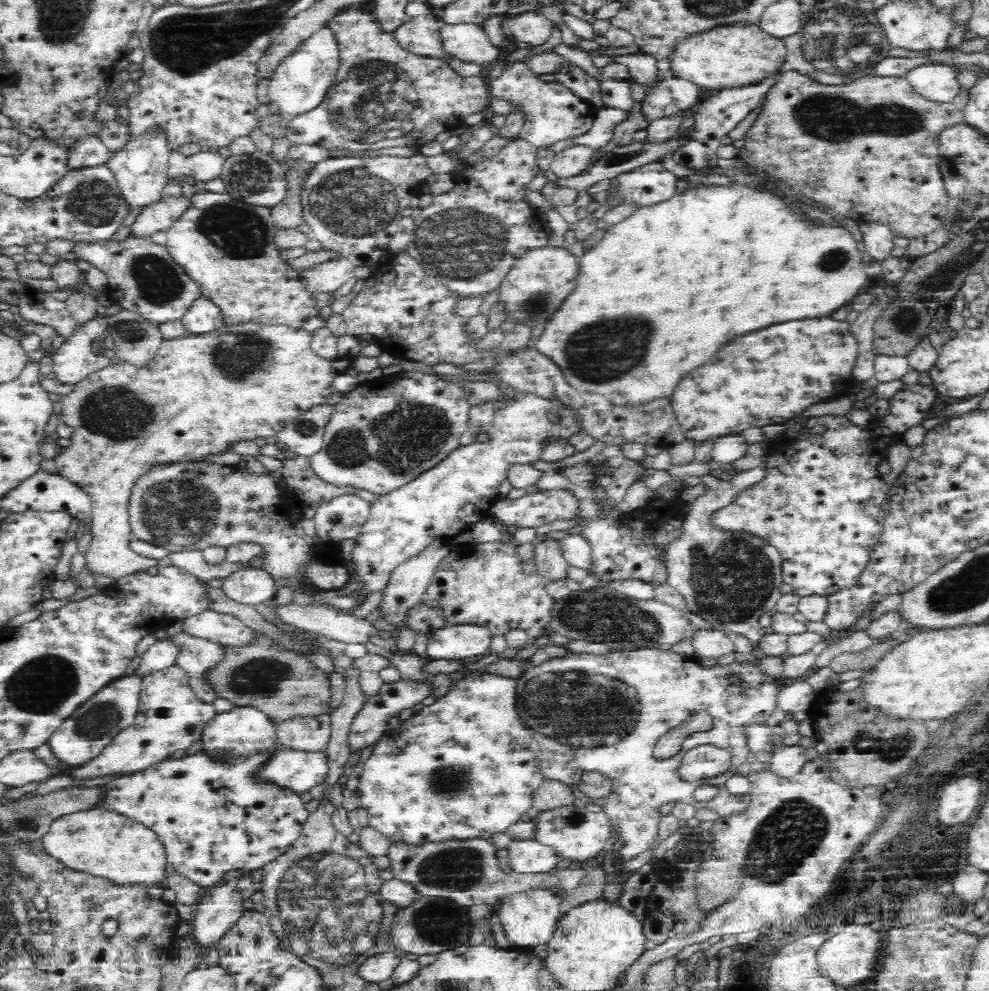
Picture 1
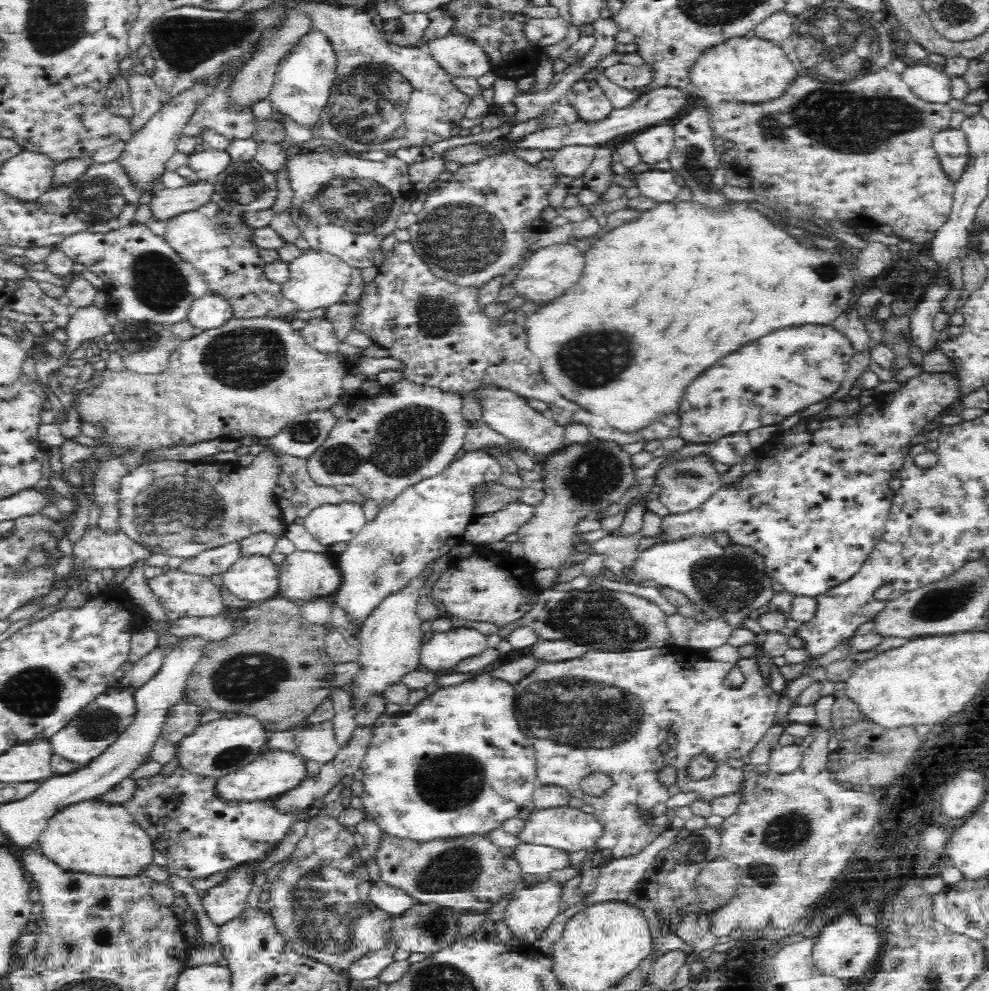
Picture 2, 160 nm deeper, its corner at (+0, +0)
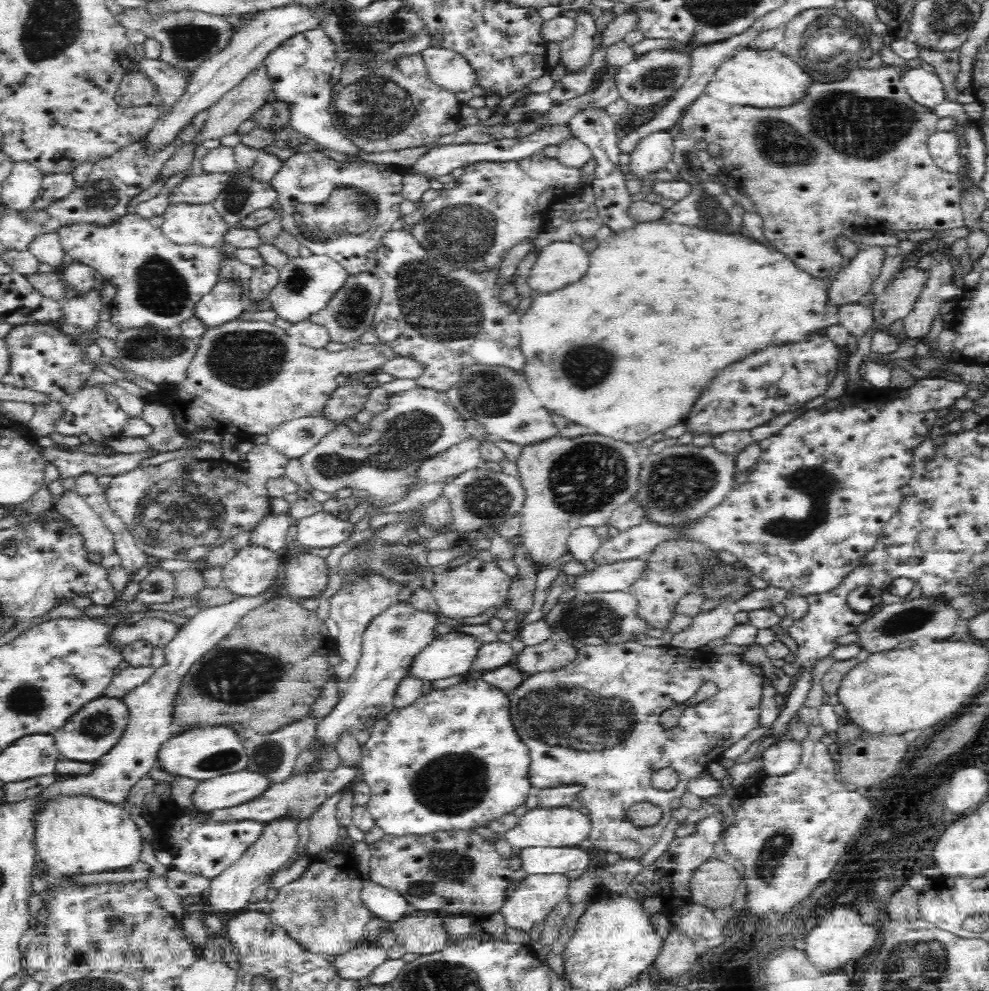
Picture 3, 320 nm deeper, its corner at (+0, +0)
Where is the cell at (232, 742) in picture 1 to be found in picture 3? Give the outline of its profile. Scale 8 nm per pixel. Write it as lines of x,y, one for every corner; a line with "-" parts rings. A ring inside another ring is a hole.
230,725
194,726
170,737
158,750
157,766
168,773
206,781
216,776
241,771
248,764
248,753
243,740

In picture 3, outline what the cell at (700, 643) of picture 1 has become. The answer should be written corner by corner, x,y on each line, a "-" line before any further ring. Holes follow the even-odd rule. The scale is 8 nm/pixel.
718,606
710,612
701,612
694,617
686,630
674,634
670,646
688,649
690,652
701,651
703,646
713,640
726,639
736,624
734,611

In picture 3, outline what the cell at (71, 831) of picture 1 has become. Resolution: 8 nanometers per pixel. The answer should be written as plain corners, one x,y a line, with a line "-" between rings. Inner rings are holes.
60,796
48,800
36,816
36,846
40,859
45,862
48,876
63,877
74,874
96,874
124,870
139,861
142,836
134,819
121,805
104,802
92,796

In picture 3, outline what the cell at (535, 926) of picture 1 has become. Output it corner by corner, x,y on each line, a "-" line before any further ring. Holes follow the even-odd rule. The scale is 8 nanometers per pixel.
536,874
515,883
500,910
507,926
530,931
534,924
542,924
550,911
567,895
569,882
570,879
563,874

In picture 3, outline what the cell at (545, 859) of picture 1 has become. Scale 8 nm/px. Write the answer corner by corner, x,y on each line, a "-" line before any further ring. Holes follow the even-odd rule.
536,846
532,848
524,848
518,855
522,859
521,866
529,875
550,875
550,874
565,874
568,870
578,870
578,868
587,869
589,863
589,854
578,847
542,847

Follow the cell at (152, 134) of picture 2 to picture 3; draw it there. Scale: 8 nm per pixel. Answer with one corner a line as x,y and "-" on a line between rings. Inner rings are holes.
282,6
282,8
256,13
252,20
237,28
234,38
228,42
228,46
222,52
218,52
218,54
200,64
190,74
186,92
180,96
180,100
176,100
172,104
172,108
168,108
168,112
164,112
152,124
153,128
141,141
142,149
148,155
156,155
158,151
172,144
174,138
179,136
179,133
187,125
192,124
196,114
204,112
218,103
226,92
230,92
234,86
238,86
244,80
244,77
260,65
270,52
278,48
284,40
288,40
294,34
316,27
322,15
319,10
318,12
313,12
313,10
305,10
301,6

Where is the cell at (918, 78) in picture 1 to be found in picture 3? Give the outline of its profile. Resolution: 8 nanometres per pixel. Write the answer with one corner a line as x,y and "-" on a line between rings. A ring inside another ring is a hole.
921,67
906,69
901,71
901,82
912,100
927,108
934,108
947,99
944,84
936,72
928,72

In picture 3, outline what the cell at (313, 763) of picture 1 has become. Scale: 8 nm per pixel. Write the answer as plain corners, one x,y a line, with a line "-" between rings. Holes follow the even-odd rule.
244,769
200,781
192,792
192,803
208,812
232,808
258,798
272,785
266,773

